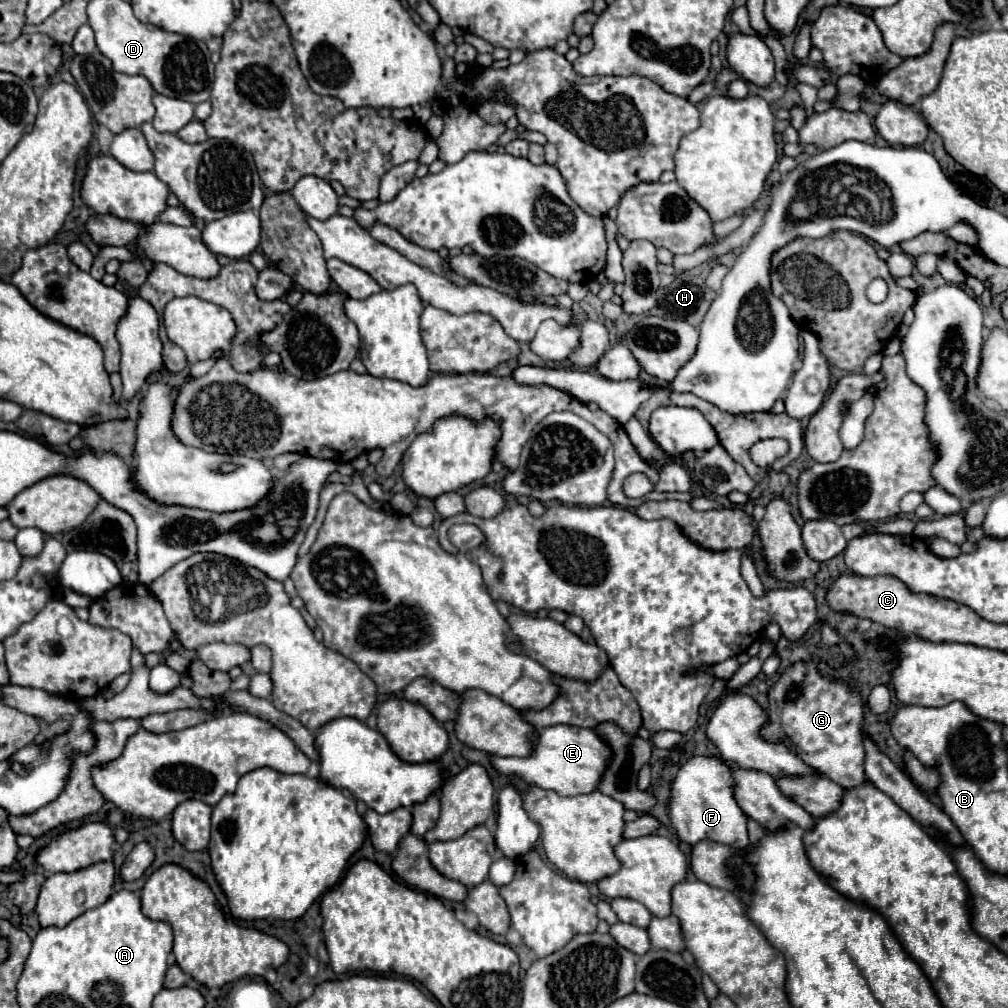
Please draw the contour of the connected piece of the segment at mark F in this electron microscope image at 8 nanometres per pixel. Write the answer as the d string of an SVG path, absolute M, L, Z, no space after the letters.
M694 756L686 760L670 784L670 798L666 802L672 828L686 844L694 840L714 840L734 848L746 848L746 814L732 798L732 780L724 762L716 756Z

